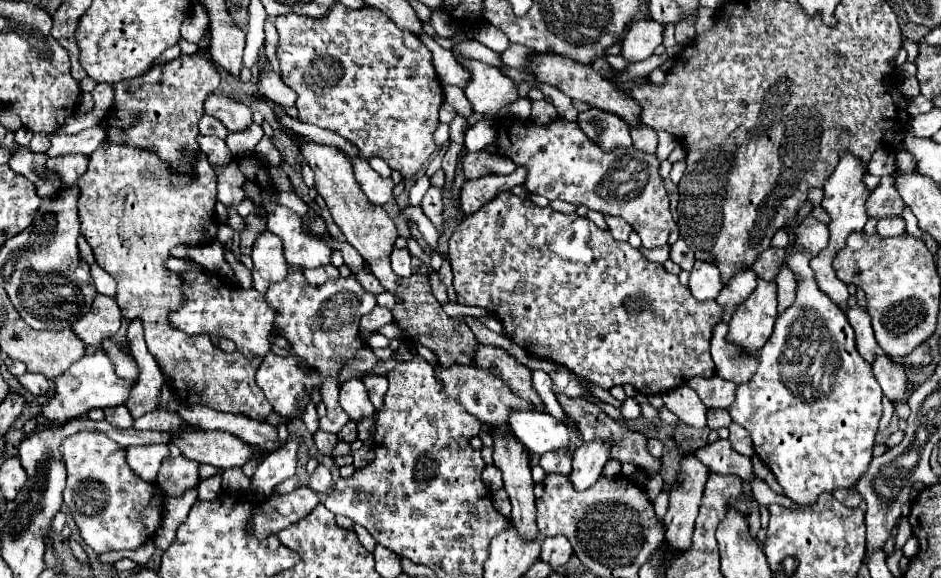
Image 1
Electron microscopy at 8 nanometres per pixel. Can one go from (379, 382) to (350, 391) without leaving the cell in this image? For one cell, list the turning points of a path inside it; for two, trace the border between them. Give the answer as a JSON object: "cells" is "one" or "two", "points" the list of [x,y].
{"cells":"two","points":[[362,379],[363,384],[365,385],[367,392],[369,393],[370,401],[373,403],[373,406],[375,407],[375,410],[377,412]]}

